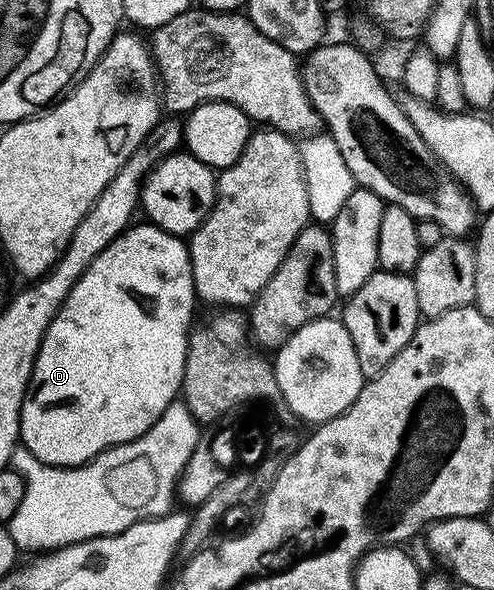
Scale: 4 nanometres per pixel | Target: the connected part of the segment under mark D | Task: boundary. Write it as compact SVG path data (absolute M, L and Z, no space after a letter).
M150 223L132 224L93 263L89 263L89 271L81 275L81 279L69 291L61 311L49 323L49 331L45 331L45 339L39 348L39 354L35 360L35 366L31 372L31 382L27 385L27 397L23 400L21 415L19 416L19 435L21 443L42 465L57 465L60 467L74 467L86 465L88 461L115 445L124 445L149 431L157 419L180 396L183 388L183 372L187 362L187 342L192 332L191 316L195 313L197 298L195 284L193 283L193 271L191 270L191 250L185 244L184 238L174 237L172 233L166 233Z

